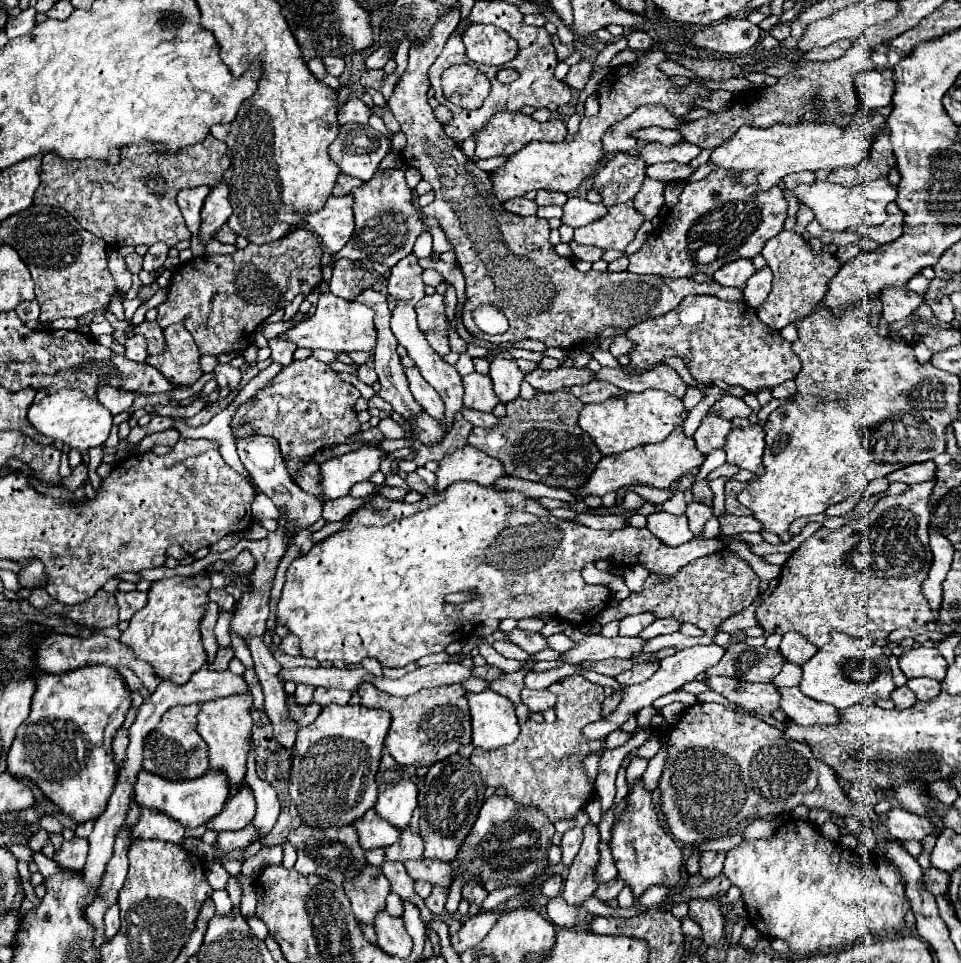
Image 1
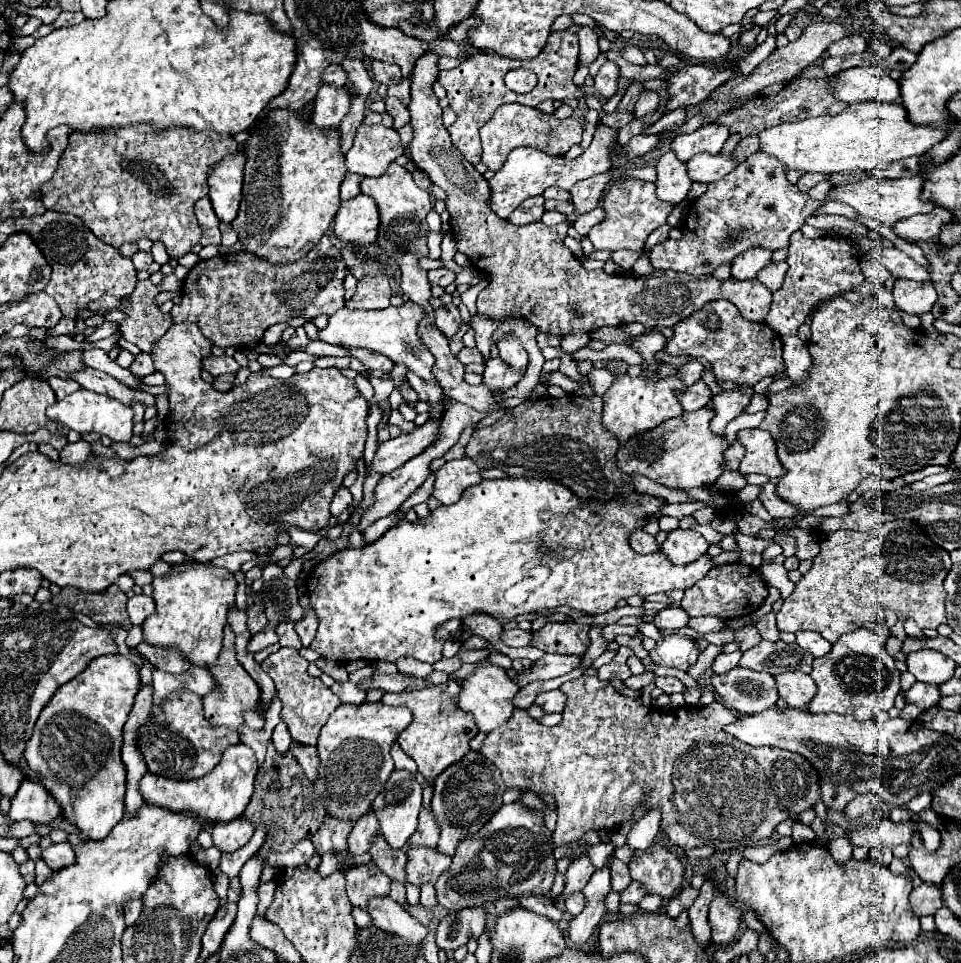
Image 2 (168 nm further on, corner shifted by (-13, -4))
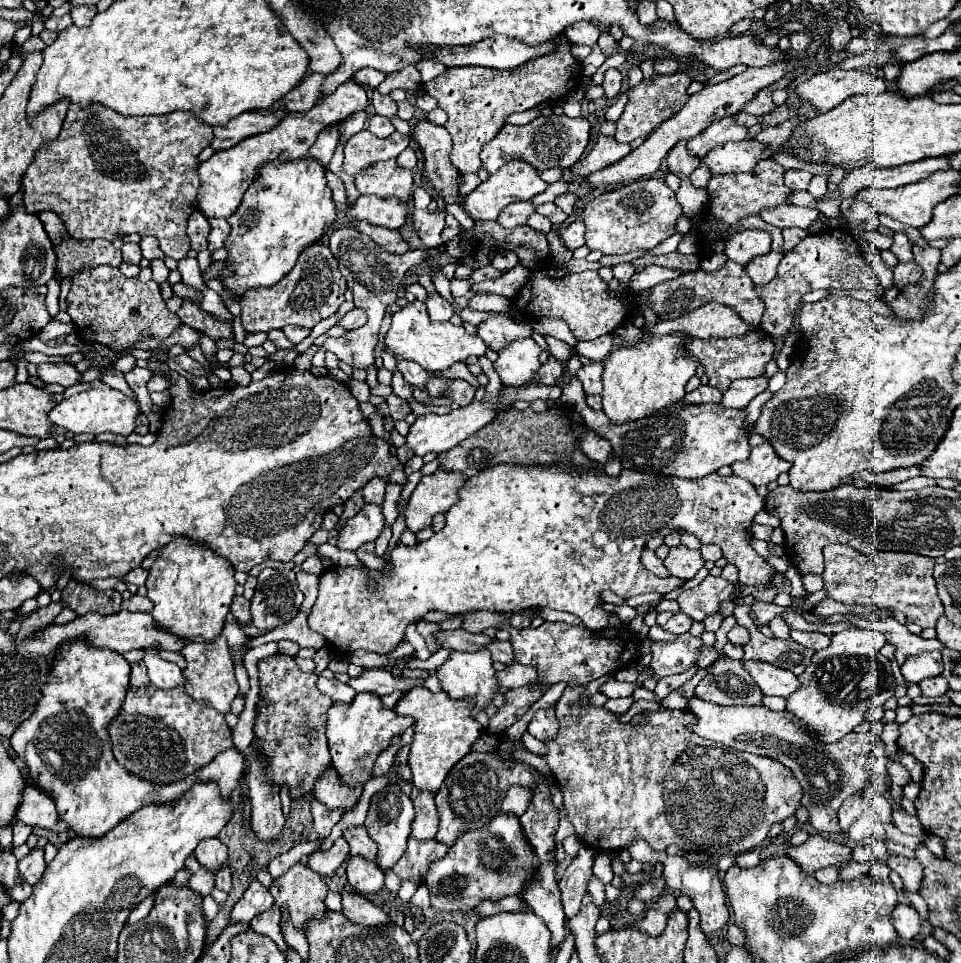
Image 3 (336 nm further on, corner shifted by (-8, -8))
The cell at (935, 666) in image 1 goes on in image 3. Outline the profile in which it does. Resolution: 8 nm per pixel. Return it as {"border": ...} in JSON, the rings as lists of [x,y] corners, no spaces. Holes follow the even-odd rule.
{"border":[[[926,651],[918,655],[906,657],[904,665],[900,667],[902,675],[910,683],[920,683],[926,677],[936,677],[942,675],[942,657],[940,651]]]}

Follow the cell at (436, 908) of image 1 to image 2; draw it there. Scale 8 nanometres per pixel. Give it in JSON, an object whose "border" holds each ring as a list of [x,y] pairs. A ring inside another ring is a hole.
{"border":[[[509,803],[499,807],[499,811],[485,823],[481,831],[459,843],[451,867],[435,883],[439,905],[449,911],[459,911],[465,907],[493,903],[501,897],[507,897],[507,891],[551,891],[553,879],[557,875],[557,859],[553,857],[555,843],[553,837],[549,837],[553,833],[547,833],[547,825],[541,821],[543,815],[539,811],[527,809],[521,803]]]}

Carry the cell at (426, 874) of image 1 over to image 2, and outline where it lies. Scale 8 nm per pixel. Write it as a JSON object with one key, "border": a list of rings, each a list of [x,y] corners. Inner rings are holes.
{"border":[[[409,847],[407,857],[407,883],[417,887],[435,883],[435,879],[439,879],[439,875],[443,875],[443,871],[451,865],[451,857],[427,847]]]}

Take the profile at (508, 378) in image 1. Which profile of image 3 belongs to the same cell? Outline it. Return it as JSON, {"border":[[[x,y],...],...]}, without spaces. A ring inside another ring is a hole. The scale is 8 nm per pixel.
{"border":[[[490,313],[488,319],[478,325],[478,335],[482,335],[482,339],[486,339],[486,345],[490,349],[500,351],[502,347],[506,347],[506,343],[510,343],[514,339],[530,337],[532,327],[514,323],[512,319],[508,319],[502,313]]]}

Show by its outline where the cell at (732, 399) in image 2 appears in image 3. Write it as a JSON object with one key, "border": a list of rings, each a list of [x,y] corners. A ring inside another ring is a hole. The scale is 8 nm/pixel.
{"border":[[[766,373],[760,377],[754,377],[754,379],[736,379],[730,385],[730,389],[724,393],[722,405],[730,407],[730,409],[744,409],[758,393],[766,391],[768,381],[770,379],[766,377]]]}

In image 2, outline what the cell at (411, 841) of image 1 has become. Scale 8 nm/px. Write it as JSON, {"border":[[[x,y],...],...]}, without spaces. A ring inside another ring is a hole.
{"border":[[[423,809],[419,813],[419,827],[407,841],[407,847],[437,847],[439,841],[439,827],[433,821],[433,813],[429,809]]]}

